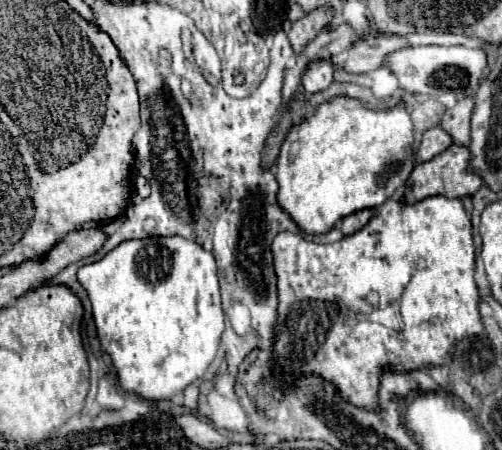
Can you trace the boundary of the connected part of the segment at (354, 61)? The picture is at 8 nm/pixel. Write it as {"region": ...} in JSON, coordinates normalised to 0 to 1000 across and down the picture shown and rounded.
{"region":[[[743,82],[715,91],[699,104],[695,127],[687,136],[687,153],[695,162],[731,162],[767,144],[767,127],[791,109],[815,104],[803,82]]]}

